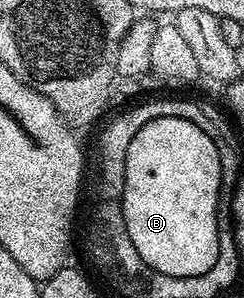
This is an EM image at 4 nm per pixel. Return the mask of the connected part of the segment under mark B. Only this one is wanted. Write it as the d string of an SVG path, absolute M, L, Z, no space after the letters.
M163 118L162 123L148 121L148 125L144 125L144 129L140 129L140 133L136 133L132 143L128 145L127 165L124 169L122 212L128 229L128 237L132 241L132 245L136 245L136 253L140 253L142 260L153 271L159 271L172 277L185 277L186 275L196 277L208 273L208 269L212 269L212 265L216 265L216 257L220 246L220 239L218 240L218 198L222 194L224 194L224 188L222 186L222 166L220 165L218 150L216 147L210 147L210 143L206 143L206 135L198 135L198 131L194 131L194 127L190 127L190 123L178 123L178 119Z

